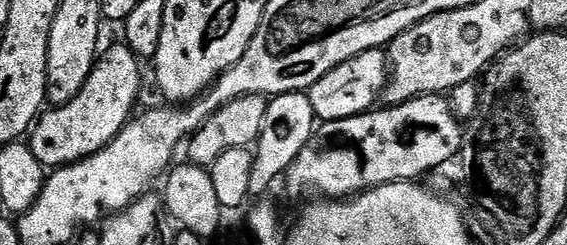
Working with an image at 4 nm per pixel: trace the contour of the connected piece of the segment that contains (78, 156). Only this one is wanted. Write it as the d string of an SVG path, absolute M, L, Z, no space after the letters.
M117 42L106 52L104 49L100 53L83 90L79 90L71 102L42 111L27 143L46 170L65 168L86 160L91 154L103 150L103 146L107 146L123 131L134 115L133 107L141 92L141 68L142 61L136 54L124 42Z

